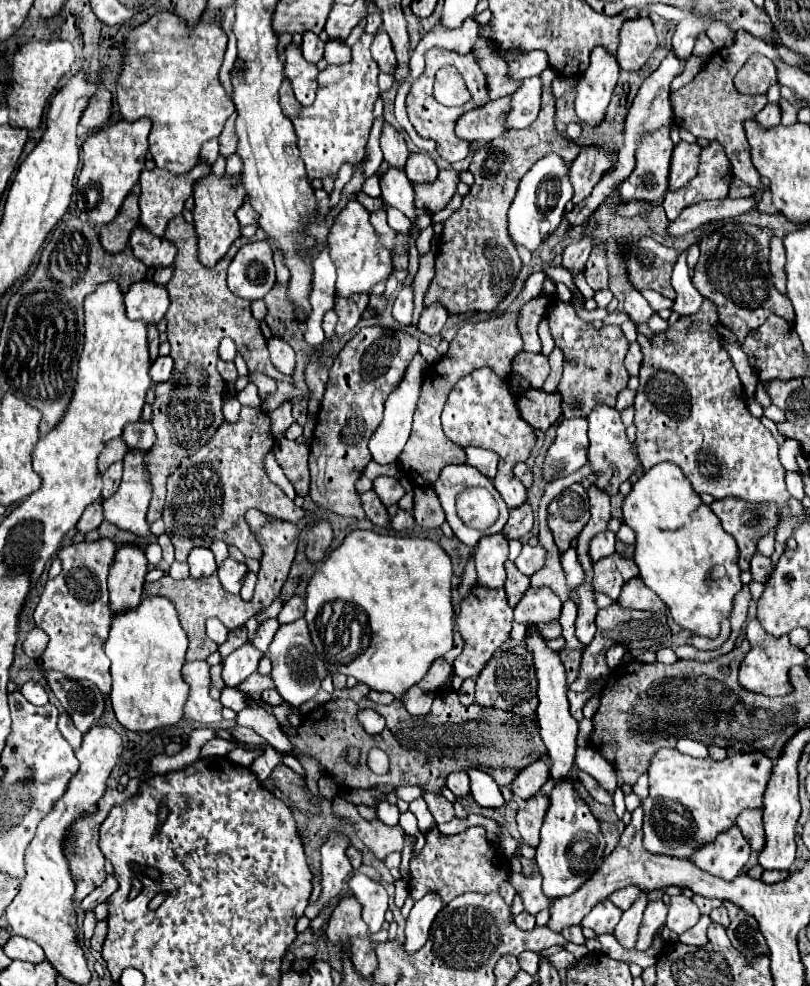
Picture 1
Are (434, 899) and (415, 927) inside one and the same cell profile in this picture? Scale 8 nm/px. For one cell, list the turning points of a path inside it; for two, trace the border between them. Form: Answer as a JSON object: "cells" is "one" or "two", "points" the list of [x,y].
{"cells":"one","points":[[418,912]]}

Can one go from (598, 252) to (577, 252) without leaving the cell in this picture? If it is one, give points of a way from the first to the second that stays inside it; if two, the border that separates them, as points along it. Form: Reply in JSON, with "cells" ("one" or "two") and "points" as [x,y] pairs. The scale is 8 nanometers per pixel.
{"cells":"two","points":[[593,247],[588,262],[585,266],[585,278],[586,283],[588,283],[588,285],[595,292]]}

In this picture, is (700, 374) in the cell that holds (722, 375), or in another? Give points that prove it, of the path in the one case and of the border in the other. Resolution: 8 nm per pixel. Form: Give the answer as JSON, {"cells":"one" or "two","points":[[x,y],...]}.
{"cells":"one","points":[[703,369]]}

